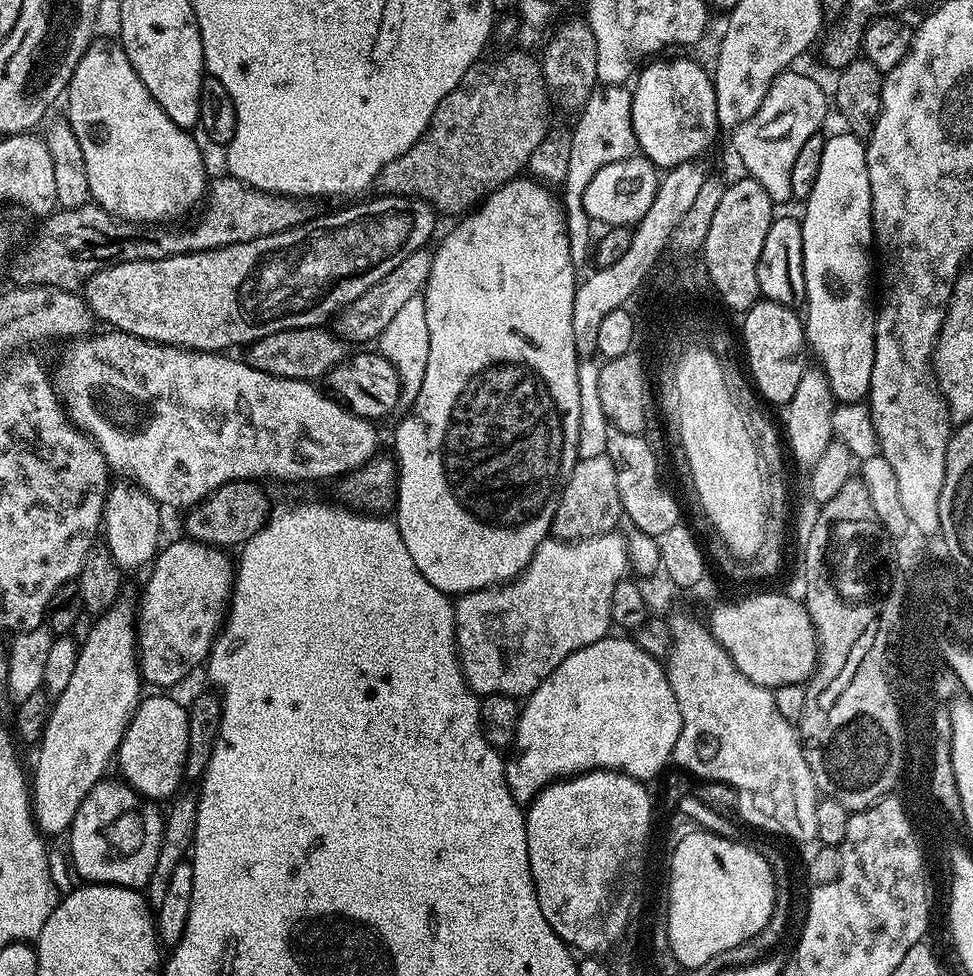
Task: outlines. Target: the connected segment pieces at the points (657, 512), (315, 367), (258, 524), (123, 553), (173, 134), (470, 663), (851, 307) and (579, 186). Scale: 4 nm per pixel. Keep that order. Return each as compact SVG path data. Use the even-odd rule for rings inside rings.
M617 430L608 433L608 456L617 470L618 494L623 515L633 527L659 538L670 530L670 526L681 523L680 504L672 492L660 481L662 468L656 464L653 451L638 433L622 433Z
M327 327L287 328L274 334L266 334L253 344L247 345L246 362L252 368L280 376L283 380L306 380L316 382L327 377L335 364L345 359L345 341L335 331L327 332Z
M231 480L218 486L218 490L214 490L206 499L187 509L183 535L187 539L203 540L205 544L215 544L225 550L242 546L258 529L264 527L270 515L268 496L258 485L251 480Z
M131 482L113 483L104 498L104 519L102 521L102 540L110 550L114 562L122 570L140 568L151 565L158 549L160 540L161 505L156 503L146 490Z
M93 39L66 89L68 125L82 146L91 199L121 220L138 224L176 222L206 196L204 156L191 131L170 122L170 114L146 90L115 39Z
M619 531L574 541L549 538L536 547L530 562L515 579L463 593L454 604L456 647L468 687L481 697L495 692L527 697L567 656L609 635L608 627L614 624L611 610L614 588L629 572L628 542Z
M836 132L825 139L822 163L818 166L818 178L814 178L814 190L803 201L804 216L800 220L802 230L802 270L804 271L804 298L808 316L803 317L804 335L809 349L816 351L818 367L828 380L833 397L840 402L856 402L867 397L870 374L874 370L874 342L876 341L876 308L874 292L868 287L874 284L874 260L868 257L873 247L872 195L870 174L866 166L866 147L852 132Z
M600 84L592 89L587 101L577 115L577 122L571 129L570 159L568 172L562 183L562 207L567 220L567 237L570 238L571 261L578 270L584 264L592 250L590 227L592 221L585 210L586 187L602 166L612 165L632 156L637 151L636 135L633 128L632 94L625 85Z

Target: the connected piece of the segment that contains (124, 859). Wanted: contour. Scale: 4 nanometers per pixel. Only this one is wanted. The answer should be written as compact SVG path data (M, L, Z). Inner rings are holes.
M115 779L99 780L90 794L86 794L67 837L72 847L72 864L78 875L85 876L85 881L93 884L121 884L124 888L140 890L147 885L154 872L159 847L162 846L165 813L162 810L160 812L161 805L157 801L148 800L135 792L123 779Z

